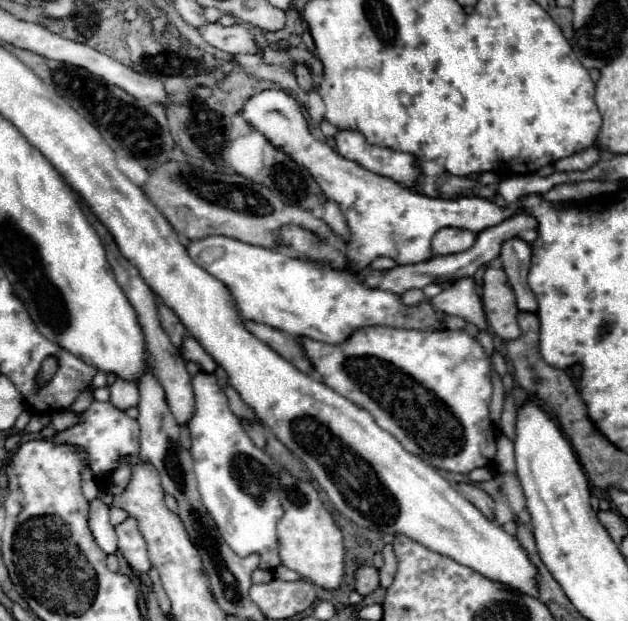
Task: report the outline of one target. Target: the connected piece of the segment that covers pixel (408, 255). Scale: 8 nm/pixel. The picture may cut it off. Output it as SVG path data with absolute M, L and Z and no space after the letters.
M281 89L261 91L253 95L245 107L243 117L249 125L259 129L275 147L291 155L293 161L309 169L313 179L319 183L327 199L335 201L347 219L351 229L351 241L347 243L347 263L351 271L367 267L375 257L389 257L397 265L415 265L429 261L433 257L431 241L435 233L443 227L469 229L481 233L487 227L499 225L501 221L521 213L521 205L499 207L497 203L483 197L459 197L459 199L433 199L421 193L415 193L387 177L367 171L355 161L341 157L327 143L317 141L309 129L307 121L297 105L297 101Z

